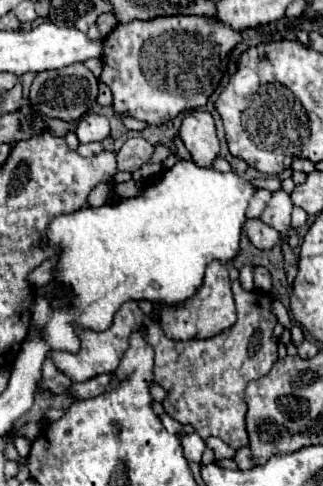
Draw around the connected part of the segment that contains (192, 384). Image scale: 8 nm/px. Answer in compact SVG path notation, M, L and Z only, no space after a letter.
M238 280L232 282L232 290L238 320L228 330L204 340L170 340L158 322L160 304L154 304L154 318L146 326L146 338L156 352L156 382L166 390L166 400L162 402L166 414L180 424L192 424L202 438L216 436L238 450L248 446L244 426L246 380L266 376L274 358L278 360L278 340L274 338L278 318L272 312L272 296L268 292L244 290Z

